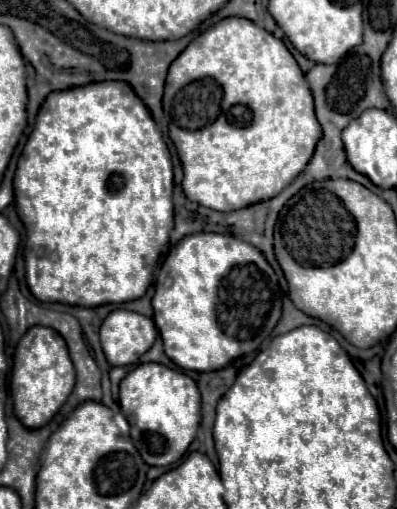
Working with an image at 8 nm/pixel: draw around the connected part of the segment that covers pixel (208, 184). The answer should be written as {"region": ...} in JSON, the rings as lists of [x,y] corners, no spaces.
{"region":[[[228,17],[222,23],[218,23],[216,27],[210,27],[208,31],[198,35],[174,59],[174,63],[170,65],[166,76],[164,115],[166,115],[166,121],[168,121],[168,129],[170,129],[170,139],[174,141],[174,147],[178,151],[178,157],[180,157],[182,167],[184,167],[182,189],[184,189],[186,197],[204,205],[204,207],[216,209],[216,211],[236,211],[236,209],[242,209],[242,207],[248,207],[252,203],[260,203],[260,201],[266,201],[266,199],[272,199],[274,195],[278,195],[306,167],[306,163],[314,155],[318,135],[322,135],[322,131],[318,131],[318,121],[316,121],[316,115],[314,115],[314,99],[312,99],[310,87],[308,87],[308,83],[304,79],[304,73],[300,71],[296,59],[292,57],[292,53],[272,33],[254,25],[250,19],[242,19],[242,17]]]}

